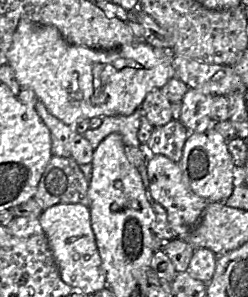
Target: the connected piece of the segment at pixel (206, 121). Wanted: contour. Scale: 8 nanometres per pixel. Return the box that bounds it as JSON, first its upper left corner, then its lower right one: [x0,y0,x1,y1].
[179,88,214,133]

